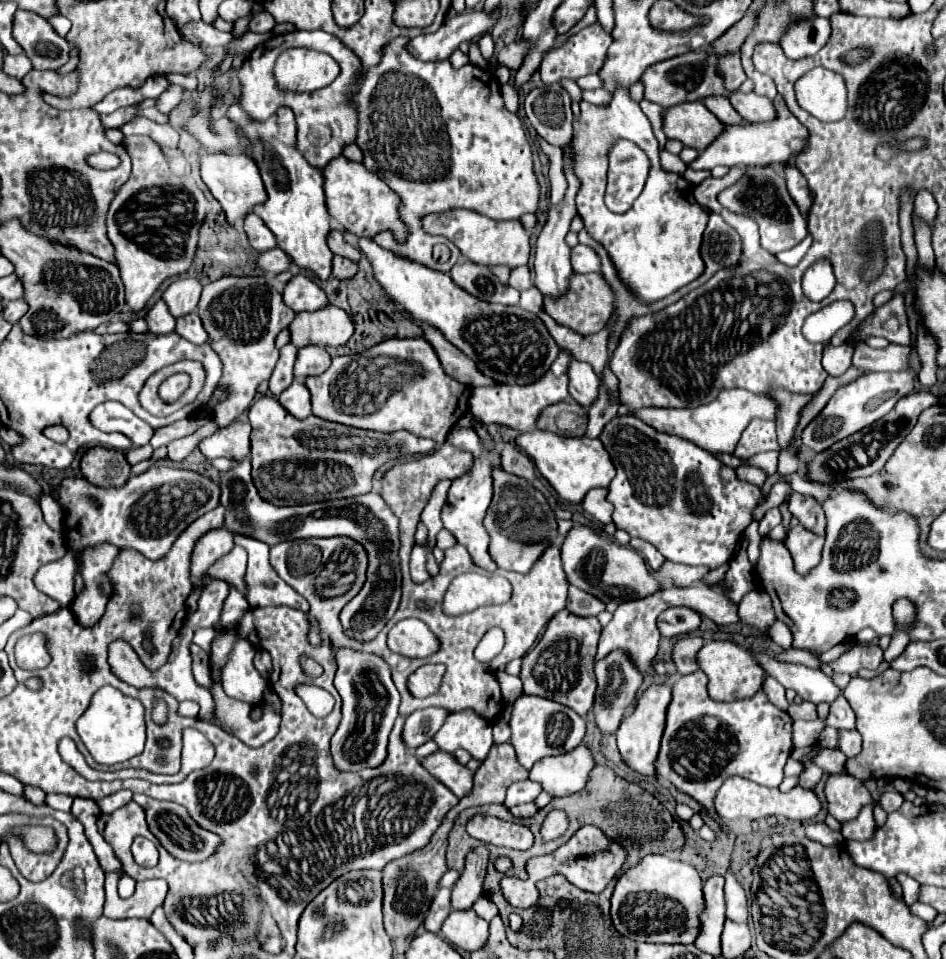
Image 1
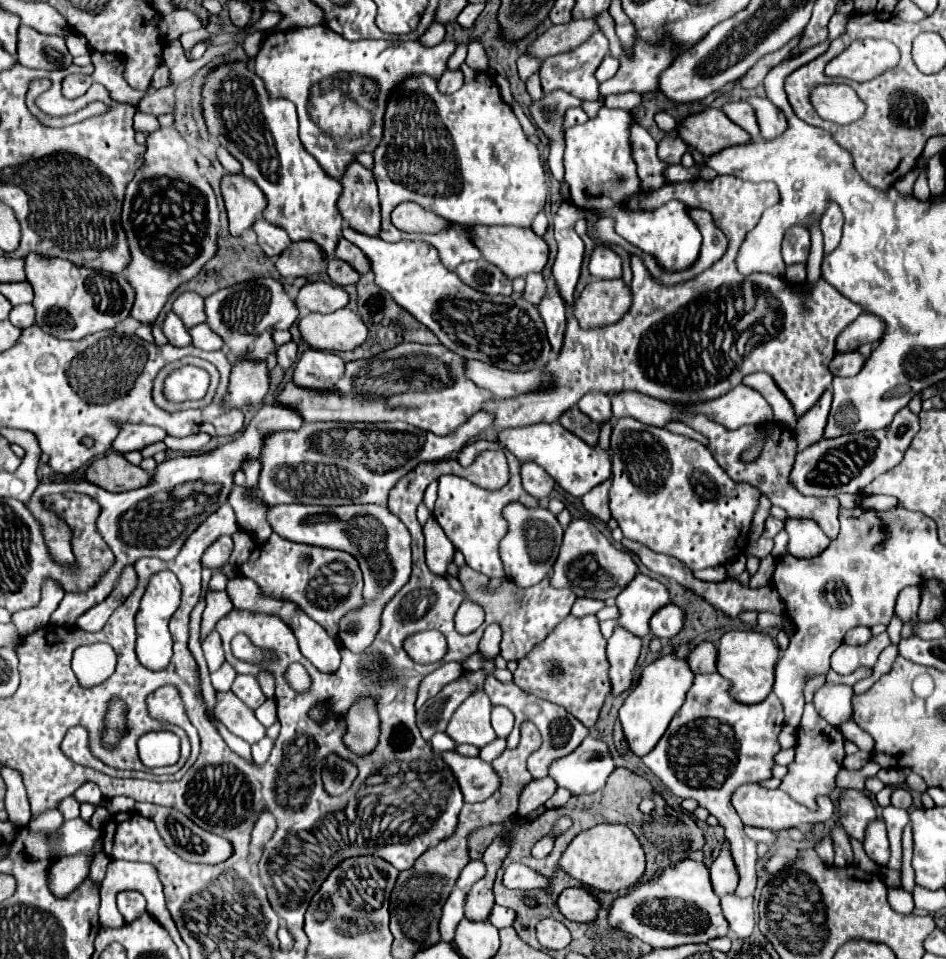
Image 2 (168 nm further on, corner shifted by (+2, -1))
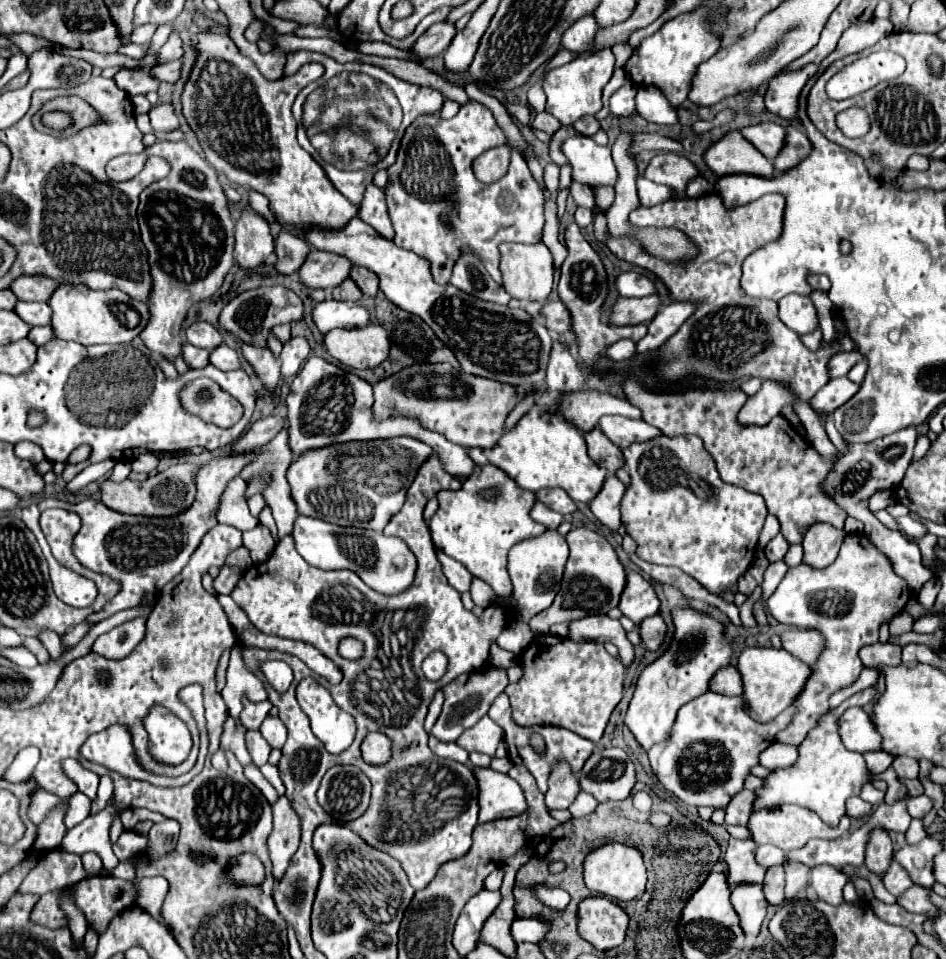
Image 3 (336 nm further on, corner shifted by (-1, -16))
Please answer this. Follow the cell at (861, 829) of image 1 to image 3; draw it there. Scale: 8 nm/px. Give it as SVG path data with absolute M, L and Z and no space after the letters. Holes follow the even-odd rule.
M895 860L891 862L889 870L885 872L883 884L885 884L885 888L887 888L895 898L903 896L903 892L907 892L907 888L913 886L913 882L911 882L911 878L907 876L907 872L905 872L903 868L899 868L899 864L897 864Z

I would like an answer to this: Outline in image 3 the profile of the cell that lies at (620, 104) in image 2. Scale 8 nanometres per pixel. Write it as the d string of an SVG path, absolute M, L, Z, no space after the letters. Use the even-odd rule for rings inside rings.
M639 86L637 94L637 112L647 122L655 124L677 124L677 108L669 104L667 96L655 86Z

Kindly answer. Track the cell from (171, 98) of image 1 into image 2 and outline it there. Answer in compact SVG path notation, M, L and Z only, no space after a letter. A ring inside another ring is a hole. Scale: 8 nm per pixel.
M200 29L200 31L192 31L192 33L184 33L182 37L180 37L180 41L182 41L182 45L184 45L184 49L192 49L194 47L194 43L198 43L200 39L204 39L208 33L206 33L206 29Z

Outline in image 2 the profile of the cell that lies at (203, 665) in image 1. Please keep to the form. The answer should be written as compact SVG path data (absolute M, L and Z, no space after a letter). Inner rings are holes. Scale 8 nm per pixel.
M216 691L216 707L214 715L220 723L226 725L228 731L242 737L250 745L260 741L266 735L266 729L256 721L252 709L248 709L240 699L232 695L232 691Z

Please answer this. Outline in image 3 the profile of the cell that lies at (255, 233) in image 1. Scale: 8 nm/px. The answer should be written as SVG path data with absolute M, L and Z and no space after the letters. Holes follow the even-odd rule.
M281 230L277 236L277 270L281 274L293 274L299 270L299 264L307 258L307 252L311 252L311 246L293 232Z

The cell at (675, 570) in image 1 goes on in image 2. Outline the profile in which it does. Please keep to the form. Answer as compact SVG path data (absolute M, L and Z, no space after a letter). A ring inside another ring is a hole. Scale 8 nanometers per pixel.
M722 565L714 567L714 569L702 569L702 571L696 571L694 577L700 579L700 581L724 581L726 579L726 569Z

